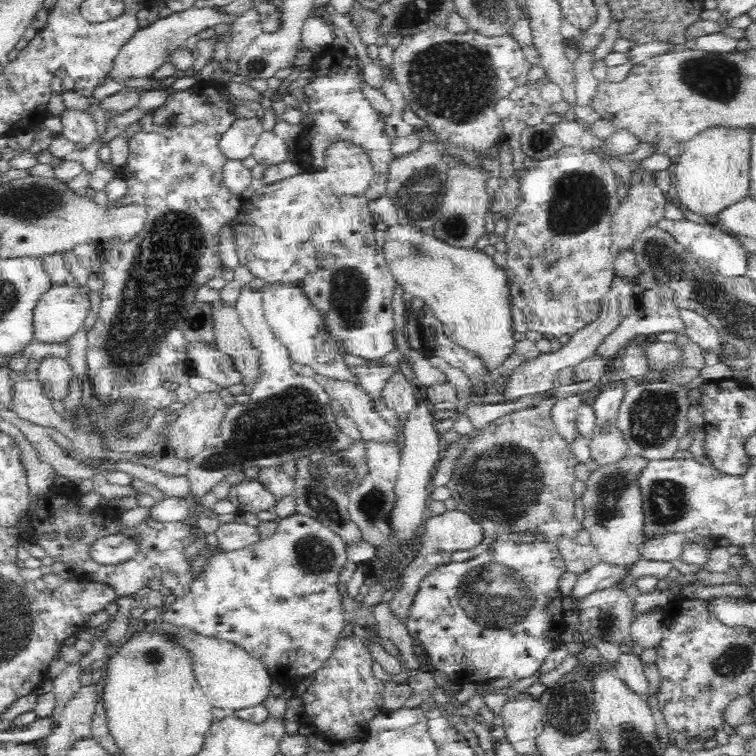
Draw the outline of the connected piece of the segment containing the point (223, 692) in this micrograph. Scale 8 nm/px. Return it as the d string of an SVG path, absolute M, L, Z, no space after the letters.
M156 617L154 622L146 626L148 635L162 635L168 642L176 644L184 654L190 656L193 679L202 687L211 705L216 709L240 710L250 708L261 703L266 698L272 682L270 672L259 660L252 658L244 648L229 640L222 640L216 636L206 636L196 632L195 628L177 626L173 622L166 622L161 617Z

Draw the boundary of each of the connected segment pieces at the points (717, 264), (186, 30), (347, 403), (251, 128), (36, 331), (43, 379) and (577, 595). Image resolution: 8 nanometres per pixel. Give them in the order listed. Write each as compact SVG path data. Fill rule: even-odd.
M662 218L655 224L660 230L670 234L680 246L688 249L694 255L696 262L705 267L712 274L719 274L726 277L746 277L749 271L750 254L733 234L725 232L714 222L705 224L695 223L688 219L670 220Z
M208 4L207 7L190 7L182 12L172 13L167 17L158 18L150 26L140 27L131 38L121 47L120 52L114 60L110 78L143 77L146 74L152 74L158 66L166 62L166 57L173 49L185 45L185 41L193 34L198 34L206 28L214 28L218 24L233 24L240 16L234 14L231 10L225 10L224 7Z
M315 373L313 377L331 401L338 405L340 415L352 420L358 426L358 431L364 435L364 440L396 439L401 441L400 428L388 425L372 409L370 398L355 381L342 381L333 376L318 373Z
M239 118L224 134L221 134L217 145L226 160L243 161L248 158L257 143L258 134L262 132L260 119Z
M74 282L65 285L51 285L38 299L32 310L32 338L34 341L50 344L62 344L78 332L88 314L91 305L88 295Z
M55 353L46 354L40 358L38 369L32 376L44 389L44 394L51 400L62 400L69 390L69 381L73 375L73 368L64 356Z
M600 563L594 568L579 574L574 587L571 590L571 597L575 602L580 602L589 594L612 587L616 580L622 578L626 570L608 567L606 563Z

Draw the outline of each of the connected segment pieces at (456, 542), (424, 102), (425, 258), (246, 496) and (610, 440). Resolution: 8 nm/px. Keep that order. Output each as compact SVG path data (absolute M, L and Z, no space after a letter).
M456 509L433 517L427 516L419 535L424 543L444 552L472 550L484 539L480 526L468 514Z
M434 24L424 32L417 32L405 37L394 49L394 59L391 64L391 76L396 79L400 92L412 110L422 120L427 122L430 130L438 137L453 142L461 148L486 154L492 145L504 141L502 120L494 111L494 106L501 98L528 81L530 62L526 61L522 46L516 38L510 35L511 29L497 33L496 36L486 36L483 33L468 29L464 33L452 33L444 24Z
M410 225L384 227L384 238L380 252L396 284L423 300L443 322L449 338L478 352L489 370L500 365L510 352L514 337L510 327L508 279L493 258L477 249L452 247Z
M245 478L239 484L231 485L227 499L234 503L237 513L260 514L274 510L279 498L266 490L256 479Z
M612 428L612 432L606 436L594 436L591 448L592 460L599 468L618 466L618 462L628 456L627 442L624 442L616 428Z

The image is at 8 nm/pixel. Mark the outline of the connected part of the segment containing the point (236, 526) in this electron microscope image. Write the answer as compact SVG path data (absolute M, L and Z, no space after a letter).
M234 522L214 527L214 533L218 537L218 546L223 552L232 552L248 548L254 543L259 543L260 538L257 528L247 523Z

